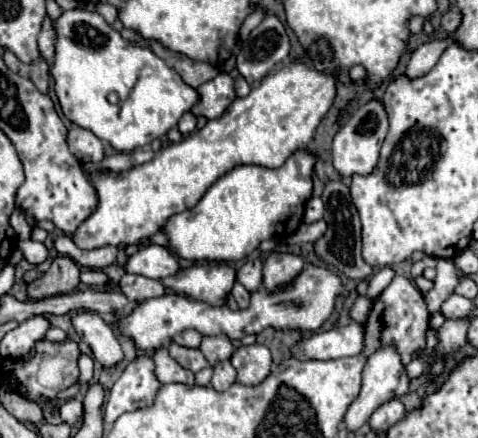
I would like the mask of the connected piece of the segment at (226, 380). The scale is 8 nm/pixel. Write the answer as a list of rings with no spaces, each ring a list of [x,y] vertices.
[[[221,361],[213,369],[213,389],[215,391],[227,391],[237,381],[237,373],[229,361]]]

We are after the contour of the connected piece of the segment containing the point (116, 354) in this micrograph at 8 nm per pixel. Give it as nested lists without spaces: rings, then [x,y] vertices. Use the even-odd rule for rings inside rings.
[[[75,313],[73,327],[79,337],[91,347],[95,361],[111,369],[123,361],[123,349],[111,327],[97,313]]]

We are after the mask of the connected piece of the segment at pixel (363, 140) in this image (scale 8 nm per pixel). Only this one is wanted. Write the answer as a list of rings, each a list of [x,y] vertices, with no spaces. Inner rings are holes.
[[[373,99],[361,109],[357,109],[333,139],[333,167],[337,169],[337,173],[343,177],[369,175],[377,165],[379,149],[385,135],[387,135],[387,113],[383,105]]]

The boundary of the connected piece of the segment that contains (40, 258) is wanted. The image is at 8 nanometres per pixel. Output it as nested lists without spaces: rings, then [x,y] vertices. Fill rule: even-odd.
[[[33,239],[21,241],[21,243],[19,243],[19,247],[21,247],[21,251],[23,251],[25,259],[27,259],[29,263],[33,263],[33,265],[43,263],[43,261],[47,259],[47,255],[49,255],[49,253],[47,253],[47,247],[45,247],[43,243],[33,241]]]

